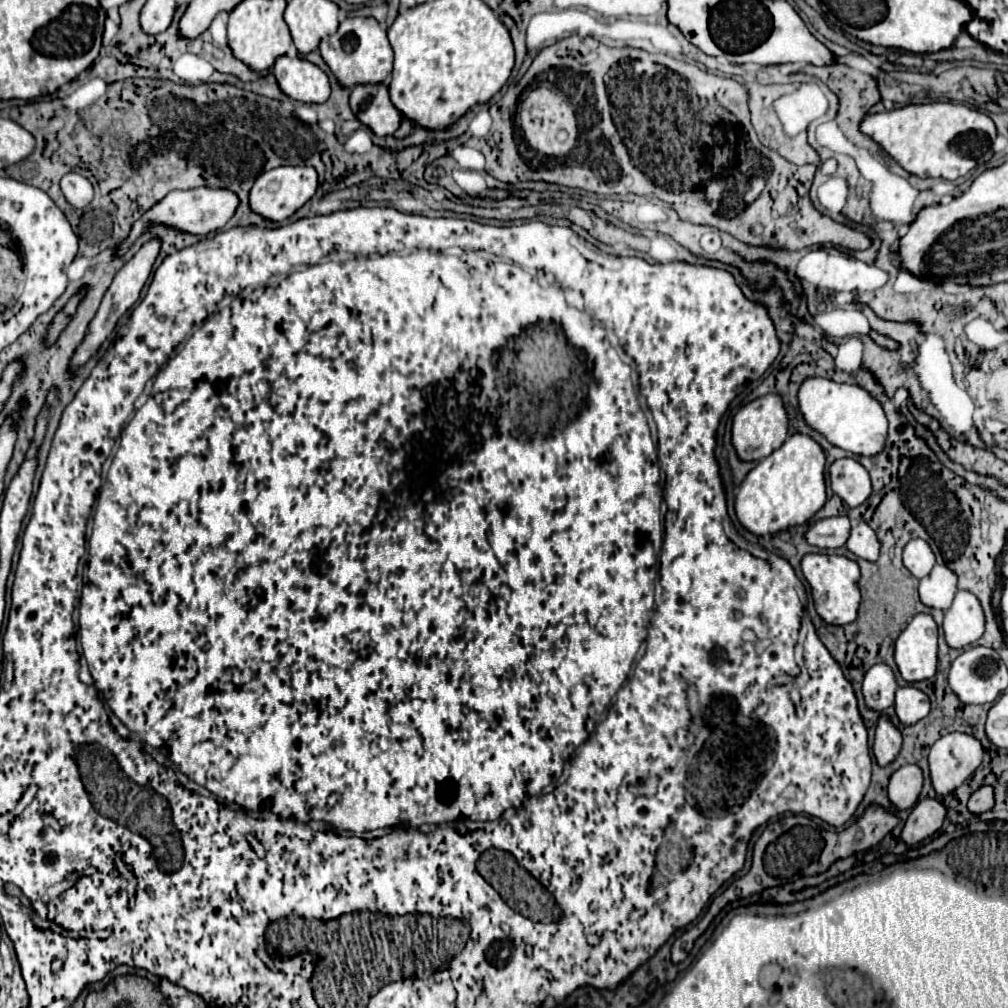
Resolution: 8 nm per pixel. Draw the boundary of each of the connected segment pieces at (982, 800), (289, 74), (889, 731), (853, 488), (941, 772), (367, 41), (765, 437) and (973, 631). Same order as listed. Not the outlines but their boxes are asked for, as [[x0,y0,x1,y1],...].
[[967,786,995,814],[273,56,331,104],[873,714,901,766],[829,458,871,508],[929,732,983,796],[319,18,393,88],[731,394,787,460],[943,590,985,648]]

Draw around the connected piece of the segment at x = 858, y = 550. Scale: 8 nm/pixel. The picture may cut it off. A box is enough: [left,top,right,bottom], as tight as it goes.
[845,522,881,562]

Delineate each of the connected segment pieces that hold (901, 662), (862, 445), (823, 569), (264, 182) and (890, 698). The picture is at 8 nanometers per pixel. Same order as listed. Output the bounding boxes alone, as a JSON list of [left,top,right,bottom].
[[895,614,937,682],[797,376,887,456],[801,554,859,626],[249,166,317,222],[863,664,895,712]]

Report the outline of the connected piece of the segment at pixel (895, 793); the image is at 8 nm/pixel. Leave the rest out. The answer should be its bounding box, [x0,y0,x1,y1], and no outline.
[887,764,923,810]

